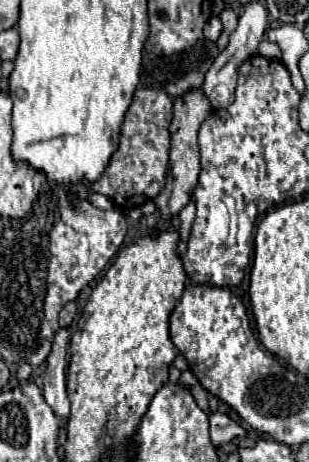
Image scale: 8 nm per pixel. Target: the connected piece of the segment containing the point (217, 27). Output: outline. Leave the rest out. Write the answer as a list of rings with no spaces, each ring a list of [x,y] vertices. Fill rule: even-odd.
[[[213,16],[213,18],[205,24],[205,38],[215,42],[215,40],[219,38],[219,34],[221,34],[221,20],[219,20],[217,16]]]

